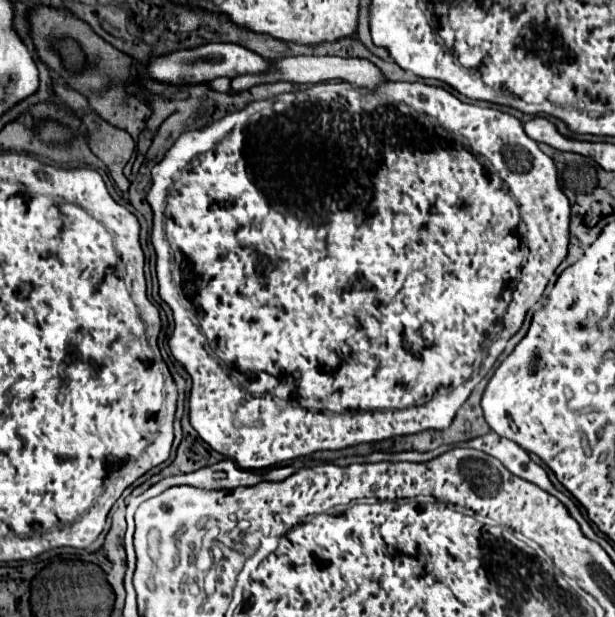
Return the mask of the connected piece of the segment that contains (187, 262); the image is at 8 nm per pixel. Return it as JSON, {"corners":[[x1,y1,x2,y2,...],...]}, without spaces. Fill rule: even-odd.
{"corners":[[346,81,316,83,308,89,254,101,242,111,230,113,200,131,188,131,180,135,166,157,154,165,148,203,154,211,152,243,156,249,160,297,174,313,170,349,192,377,188,401,190,423,214,451,236,459,242,469,266,469,322,449,344,449,426,429,446,429,476,387,474,381,472,385,464,383,472,379,474,371,480,367,484,367,484,373,476,377,482,379,486,375,508,339,520,329,526,311,540,301,546,283,566,257,570,223,570,203,558,185,554,161,524,133,516,117,494,107,464,103,442,87,392,81,378,89,360,89],[320,319,326,319,326,325,320,325],[276,401,286,401,290,405,278,407]]}

